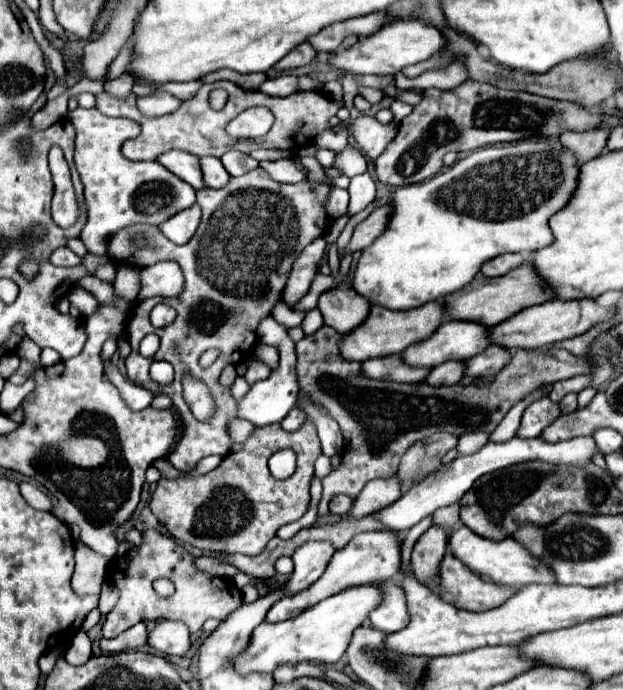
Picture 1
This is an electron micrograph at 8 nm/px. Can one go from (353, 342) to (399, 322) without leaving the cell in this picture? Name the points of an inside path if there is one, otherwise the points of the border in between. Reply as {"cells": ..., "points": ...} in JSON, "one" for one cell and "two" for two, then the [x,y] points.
{"cells":"one","points":[[377,328]]}

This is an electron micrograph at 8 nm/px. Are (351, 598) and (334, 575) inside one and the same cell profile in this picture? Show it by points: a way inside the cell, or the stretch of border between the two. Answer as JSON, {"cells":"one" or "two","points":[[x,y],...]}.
{"cells":"two","points":[[309,608],[316,606],[325,598],[333,596],[333,594],[339,594],[339,592],[347,590],[347,588],[364,586],[365,584],[373,585]]}

